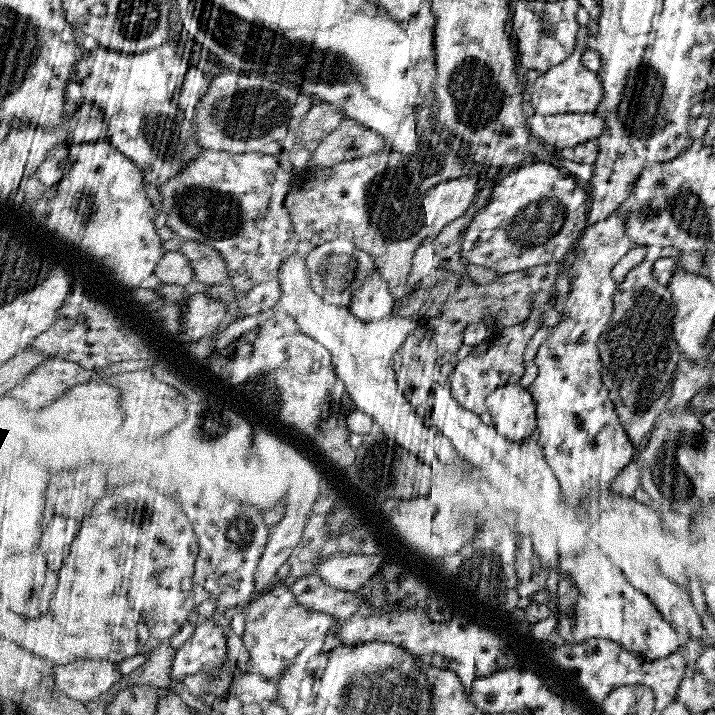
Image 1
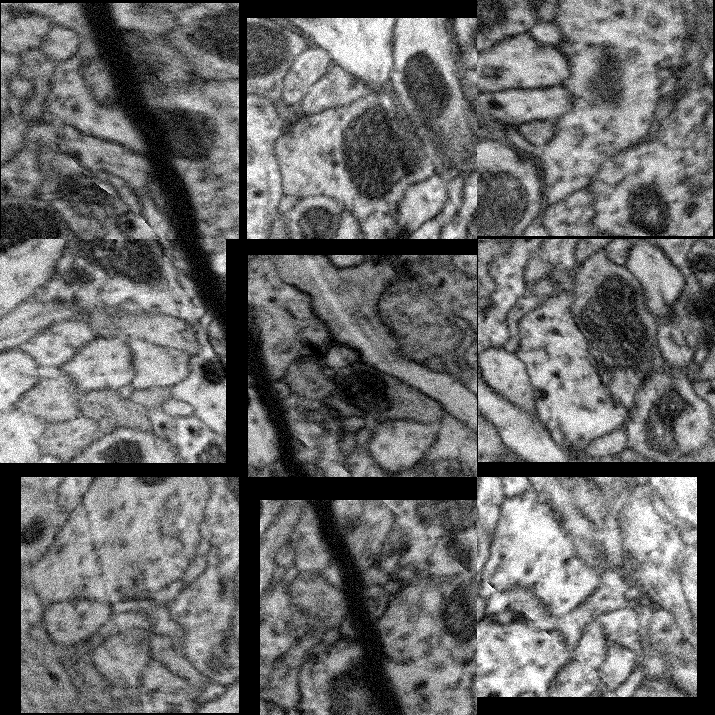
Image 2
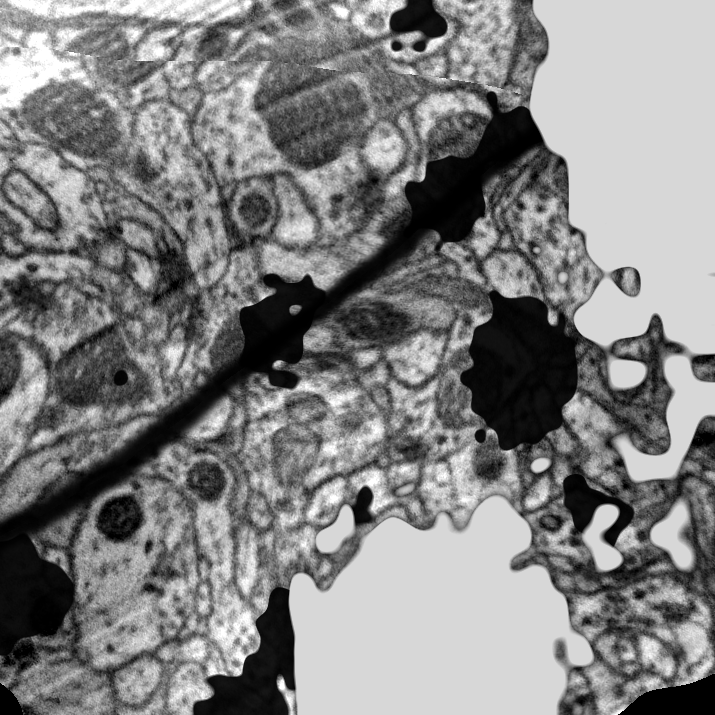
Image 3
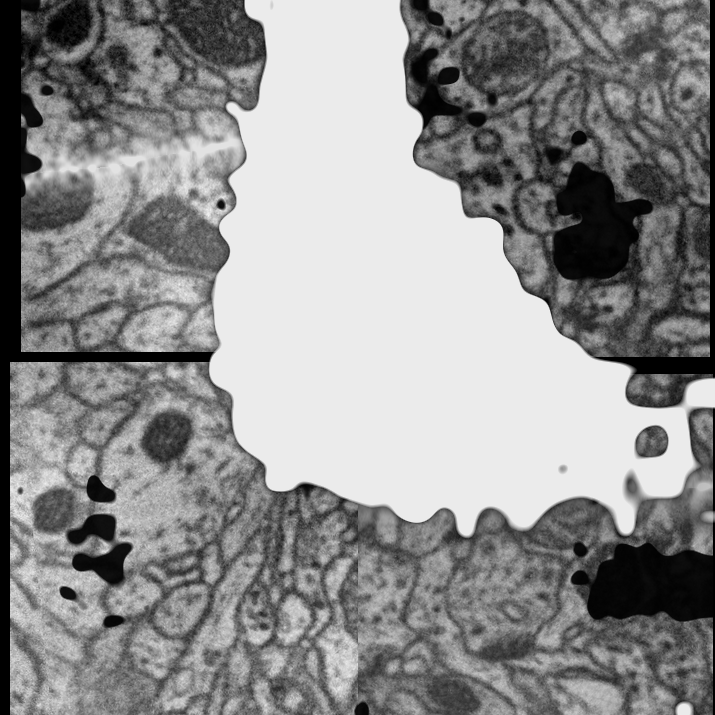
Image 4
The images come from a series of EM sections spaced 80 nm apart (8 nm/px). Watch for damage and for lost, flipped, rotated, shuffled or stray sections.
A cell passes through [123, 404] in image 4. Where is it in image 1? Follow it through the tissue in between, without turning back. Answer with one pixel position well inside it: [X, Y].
[78, 494]

